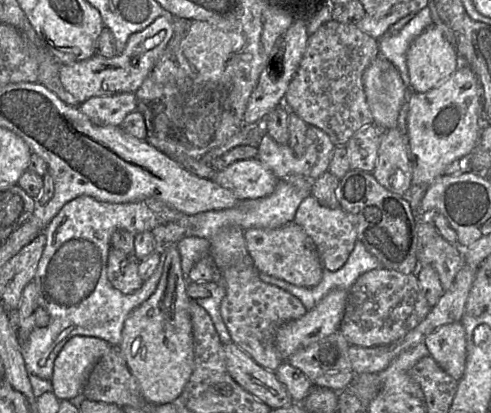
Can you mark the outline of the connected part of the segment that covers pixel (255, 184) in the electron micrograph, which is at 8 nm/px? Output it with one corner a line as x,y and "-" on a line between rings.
253,158
236,161
216,171
213,180
244,200
272,194
279,179
258,158

